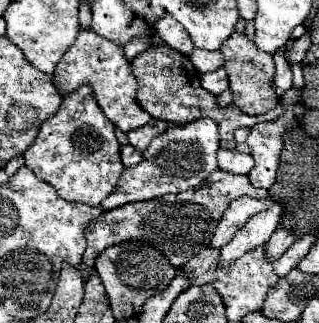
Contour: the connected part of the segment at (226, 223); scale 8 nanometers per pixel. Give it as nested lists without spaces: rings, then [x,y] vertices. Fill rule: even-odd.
[[[247,196],[233,200],[231,206],[225,210],[221,222],[217,224],[211,246],[213,248],[223,248],[227,242],[231,242],[231,238],[239,232],[241,226],[245,226],[245,222],[253,214],[269,208],[271,204],[273,204],[273,200],[255,200],[255,198],[247,198]]]

